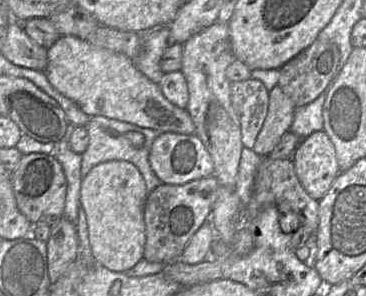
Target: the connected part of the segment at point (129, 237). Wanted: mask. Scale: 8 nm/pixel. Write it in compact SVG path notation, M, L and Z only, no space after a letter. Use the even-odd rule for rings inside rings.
M128 161L100 163L82 178L80 204L86 215L90 247L97 263L111 271L124 272L143 259L147 195L142 174Z

